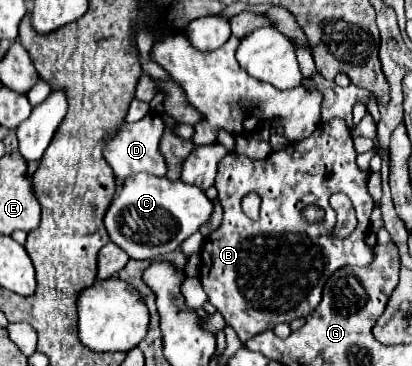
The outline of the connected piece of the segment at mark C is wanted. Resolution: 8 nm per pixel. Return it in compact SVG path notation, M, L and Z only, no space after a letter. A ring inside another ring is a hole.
M136 173L124 179L122 187L118 187L118 193L104 215L104 227L110 241L116 243L130 259L152 261L180 247L186 237L196 233L200 225L210 219L212 209L212 201L194 185L150 173ZM124 229L130 233L124 233Z

